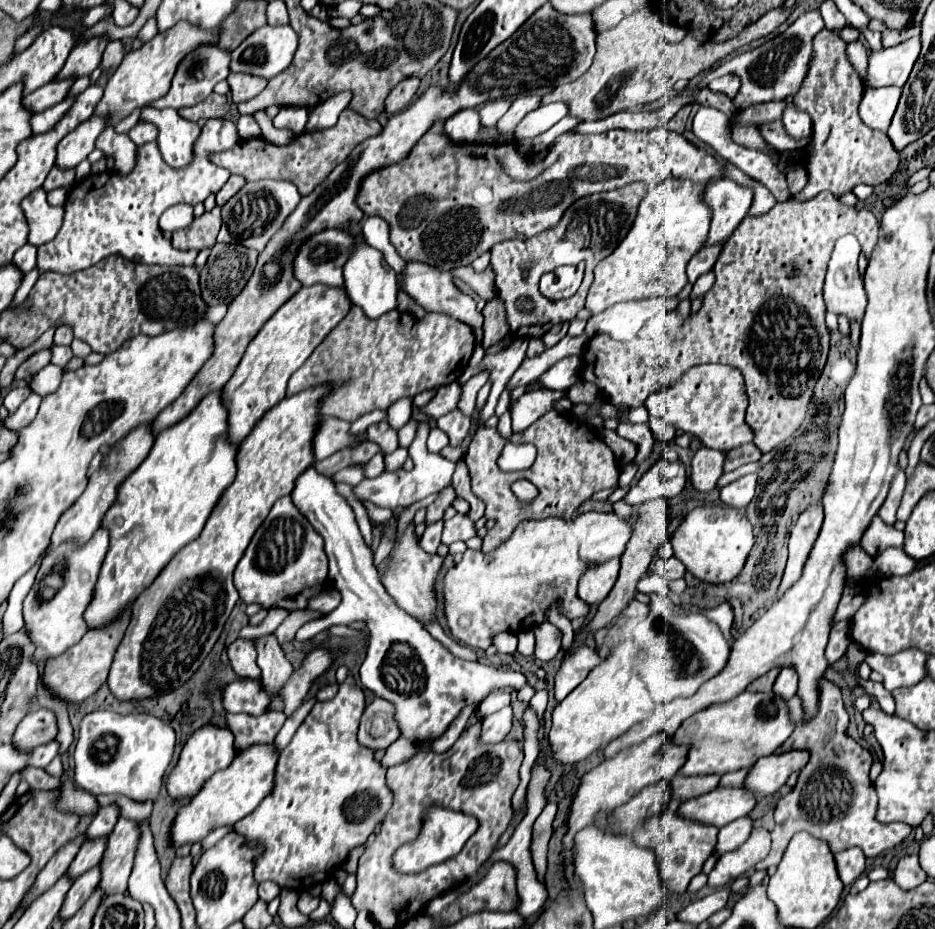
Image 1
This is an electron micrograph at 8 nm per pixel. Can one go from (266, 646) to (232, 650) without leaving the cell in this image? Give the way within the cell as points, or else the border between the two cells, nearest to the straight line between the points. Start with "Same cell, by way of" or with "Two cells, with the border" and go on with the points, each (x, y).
Two cells, with the border (254, 639), (258, 653), (257, 663), (261, 668), (260, 678)

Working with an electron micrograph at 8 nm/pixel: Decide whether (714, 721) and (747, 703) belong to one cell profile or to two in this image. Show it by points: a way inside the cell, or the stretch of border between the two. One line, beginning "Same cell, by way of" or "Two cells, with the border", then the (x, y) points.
Same cell, by way of (729, 712)

